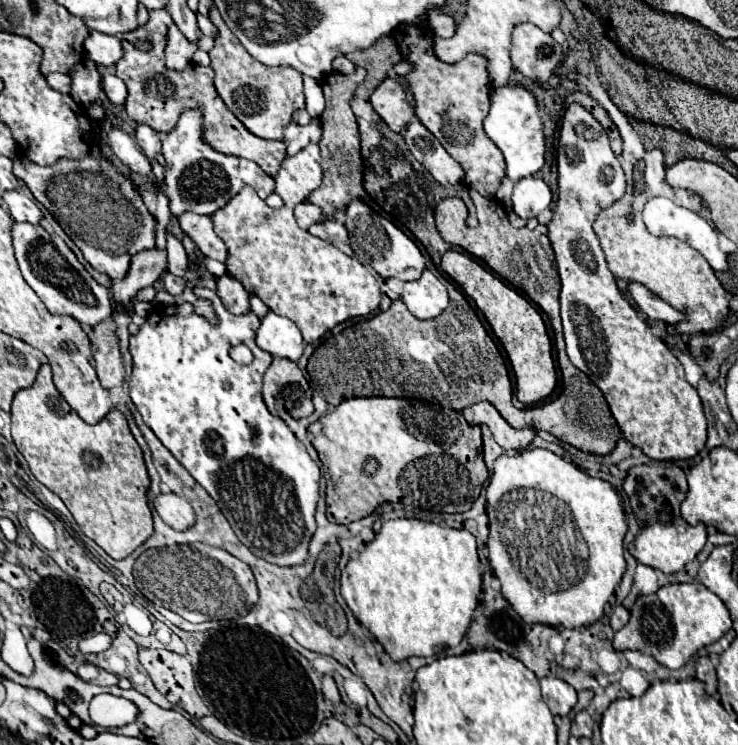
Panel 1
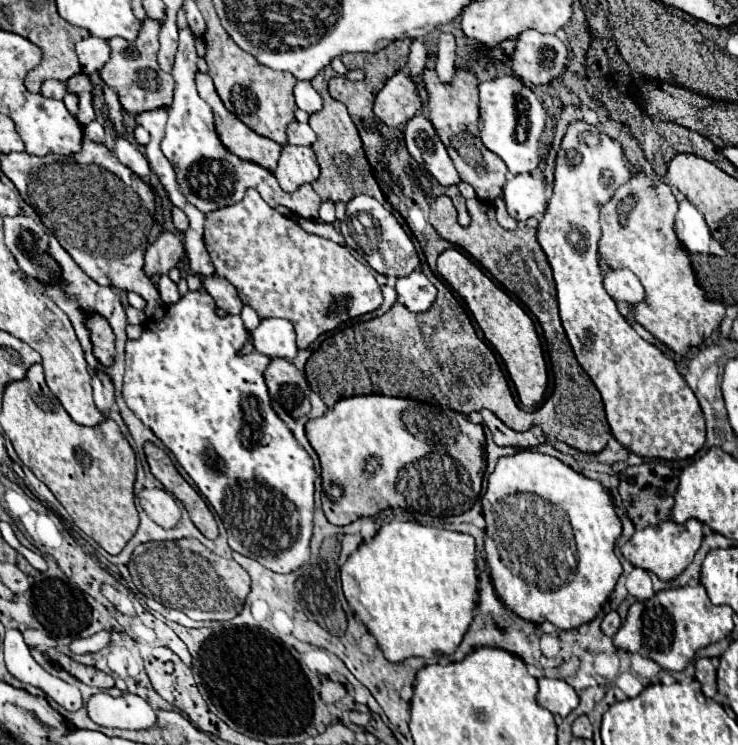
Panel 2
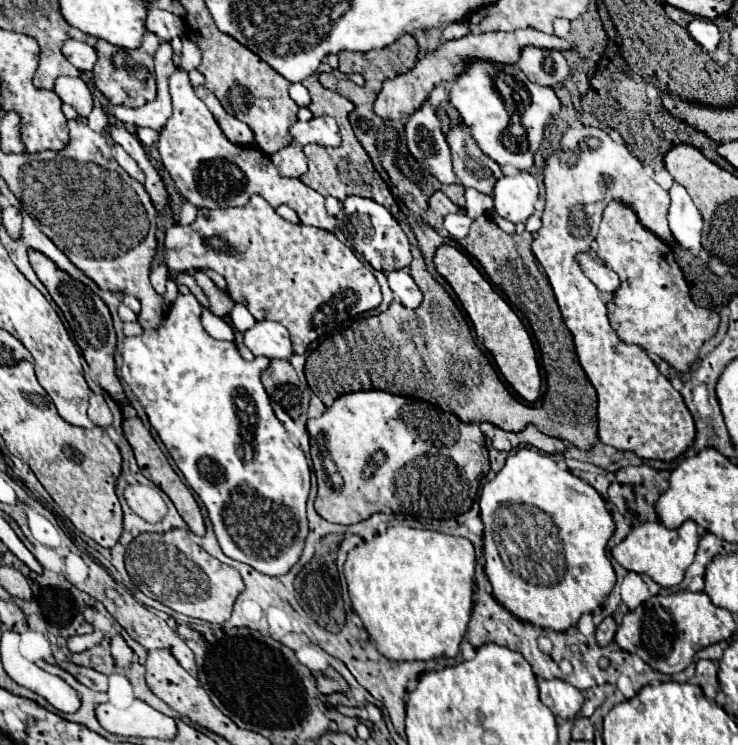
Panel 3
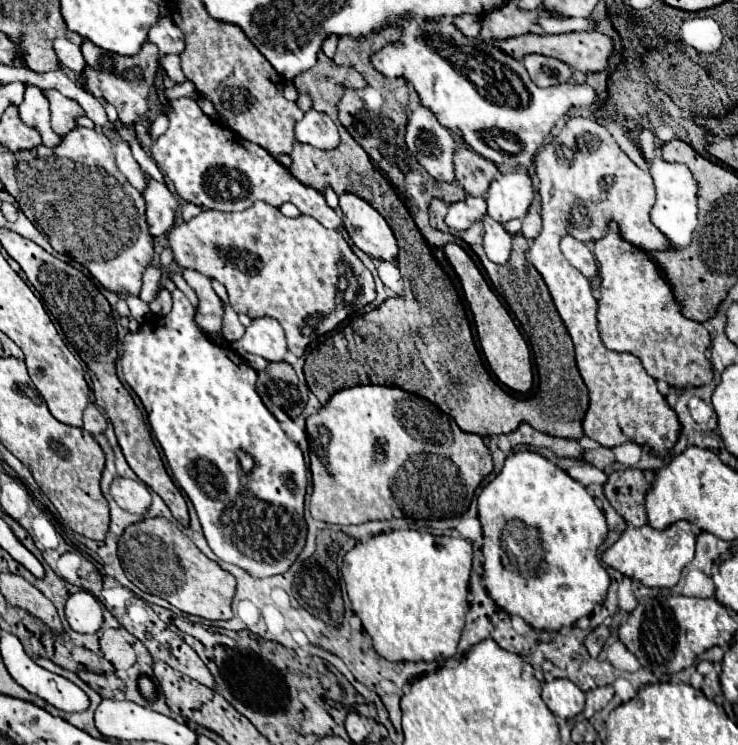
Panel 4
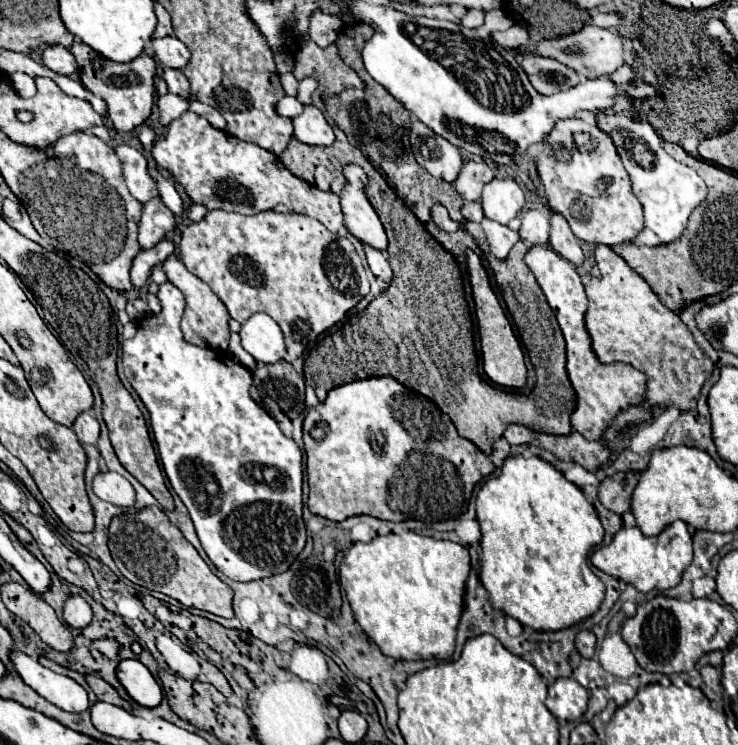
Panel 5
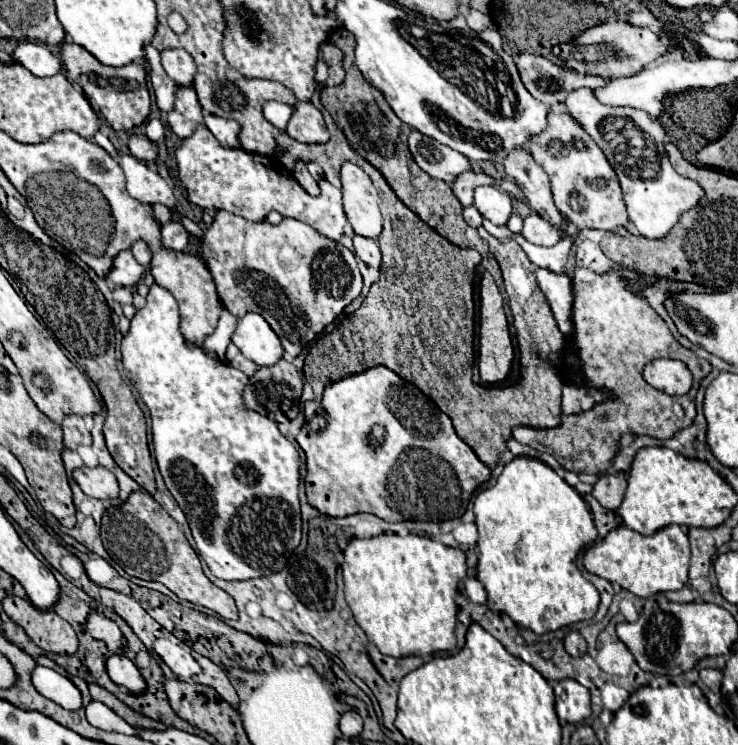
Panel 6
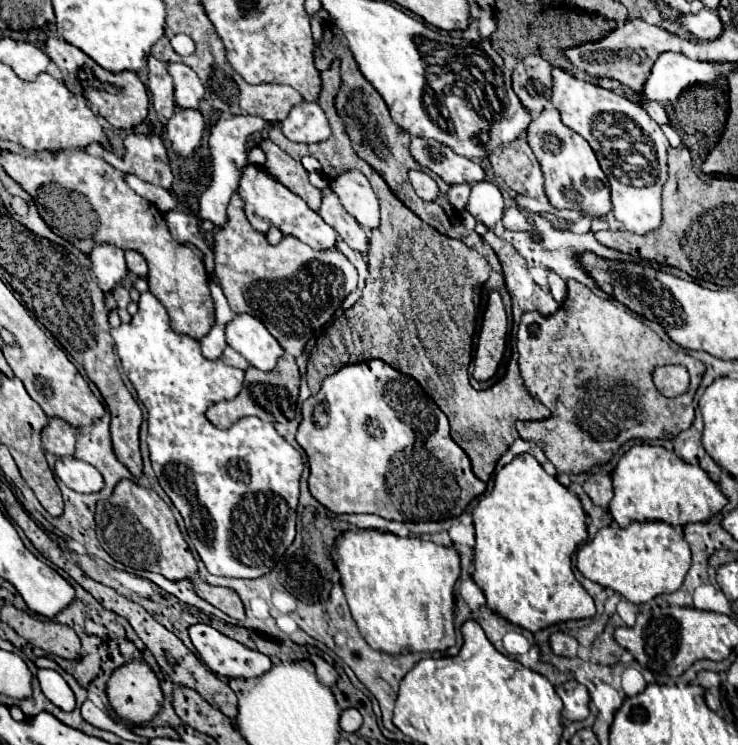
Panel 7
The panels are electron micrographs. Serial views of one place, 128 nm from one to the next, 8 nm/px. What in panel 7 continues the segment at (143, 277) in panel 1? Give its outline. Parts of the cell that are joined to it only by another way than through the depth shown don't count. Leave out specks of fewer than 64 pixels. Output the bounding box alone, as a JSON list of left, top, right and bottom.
[214,194,358,356]

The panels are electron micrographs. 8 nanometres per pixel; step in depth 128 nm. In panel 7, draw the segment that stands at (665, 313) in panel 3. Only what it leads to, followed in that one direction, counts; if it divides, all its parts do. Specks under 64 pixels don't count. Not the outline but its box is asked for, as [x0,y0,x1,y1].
[518,280,704,474]

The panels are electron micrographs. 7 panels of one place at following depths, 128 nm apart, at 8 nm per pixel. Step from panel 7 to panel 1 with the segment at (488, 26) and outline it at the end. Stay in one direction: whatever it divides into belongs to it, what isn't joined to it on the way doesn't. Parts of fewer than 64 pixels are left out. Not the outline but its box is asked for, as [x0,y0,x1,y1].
[428,8,456,38]

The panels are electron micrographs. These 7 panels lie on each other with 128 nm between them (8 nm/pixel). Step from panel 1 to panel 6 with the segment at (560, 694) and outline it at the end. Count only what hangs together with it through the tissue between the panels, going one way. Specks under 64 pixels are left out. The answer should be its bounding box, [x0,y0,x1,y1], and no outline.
[554,680,590,722]

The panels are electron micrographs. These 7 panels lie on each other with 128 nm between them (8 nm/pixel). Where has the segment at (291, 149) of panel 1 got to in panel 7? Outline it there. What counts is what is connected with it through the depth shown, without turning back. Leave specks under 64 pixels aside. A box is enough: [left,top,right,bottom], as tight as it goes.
[280,102,330,144]

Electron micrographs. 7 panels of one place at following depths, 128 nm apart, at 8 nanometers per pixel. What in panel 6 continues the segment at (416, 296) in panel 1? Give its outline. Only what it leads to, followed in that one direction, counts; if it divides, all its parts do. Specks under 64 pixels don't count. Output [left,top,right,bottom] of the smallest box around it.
[354,236,382,270]

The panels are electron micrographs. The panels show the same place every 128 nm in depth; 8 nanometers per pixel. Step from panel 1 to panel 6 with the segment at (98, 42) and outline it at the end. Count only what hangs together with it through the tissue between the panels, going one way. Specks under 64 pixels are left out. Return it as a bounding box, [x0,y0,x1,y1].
[12,42,62,76]

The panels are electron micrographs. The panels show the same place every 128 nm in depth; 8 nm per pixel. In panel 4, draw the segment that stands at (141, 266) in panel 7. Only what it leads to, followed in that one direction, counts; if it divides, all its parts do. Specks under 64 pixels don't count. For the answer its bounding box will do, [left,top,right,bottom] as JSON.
[144,174,178,236]

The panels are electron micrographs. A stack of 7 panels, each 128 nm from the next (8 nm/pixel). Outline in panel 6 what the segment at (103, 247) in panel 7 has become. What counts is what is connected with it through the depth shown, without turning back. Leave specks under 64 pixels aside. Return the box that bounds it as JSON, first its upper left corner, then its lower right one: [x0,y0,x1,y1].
[106,250,146,288]

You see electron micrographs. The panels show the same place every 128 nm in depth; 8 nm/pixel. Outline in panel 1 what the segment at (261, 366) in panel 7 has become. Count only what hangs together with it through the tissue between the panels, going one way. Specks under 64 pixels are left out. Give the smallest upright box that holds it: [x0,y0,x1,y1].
[256,312,304,360]

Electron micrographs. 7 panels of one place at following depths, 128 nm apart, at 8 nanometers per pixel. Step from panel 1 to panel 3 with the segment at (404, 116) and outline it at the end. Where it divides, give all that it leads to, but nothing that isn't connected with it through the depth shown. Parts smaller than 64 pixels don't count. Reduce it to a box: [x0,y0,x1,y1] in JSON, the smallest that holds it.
[374,28,570,120]

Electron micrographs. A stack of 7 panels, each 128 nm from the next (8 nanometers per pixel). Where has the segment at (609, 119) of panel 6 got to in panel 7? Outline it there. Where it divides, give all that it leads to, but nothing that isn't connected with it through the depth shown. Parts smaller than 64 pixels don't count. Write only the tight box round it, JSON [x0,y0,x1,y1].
[552,68,668,234]

